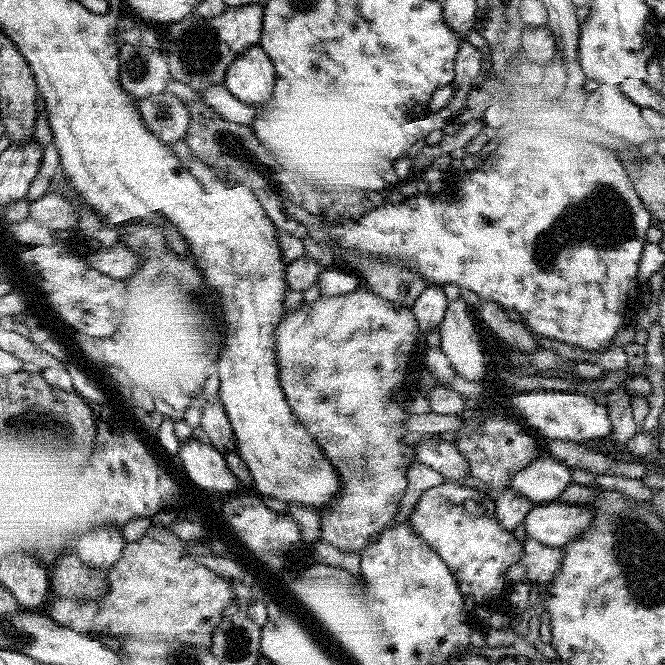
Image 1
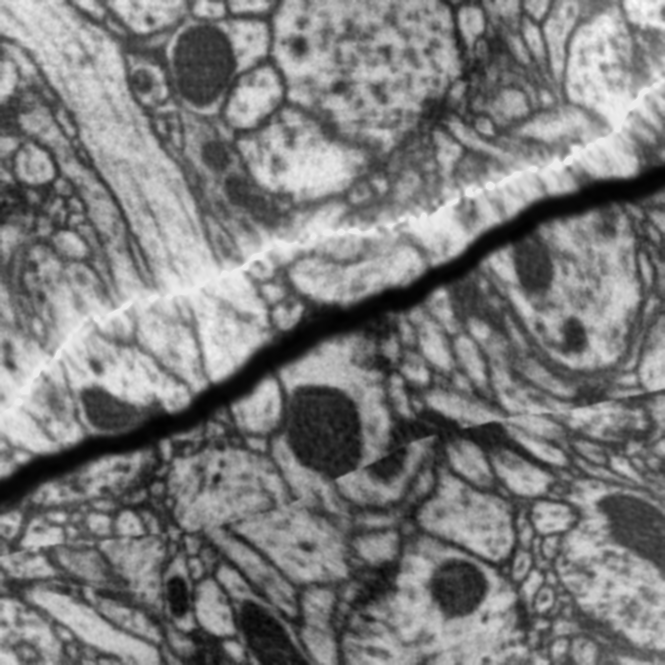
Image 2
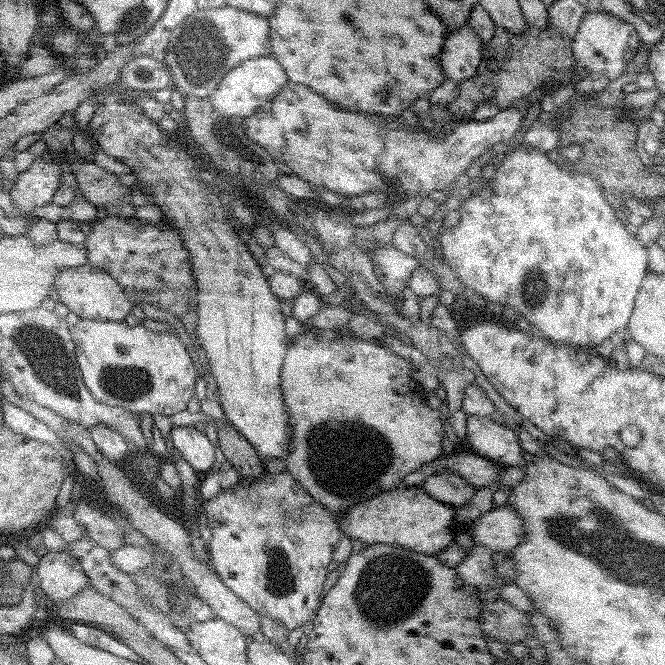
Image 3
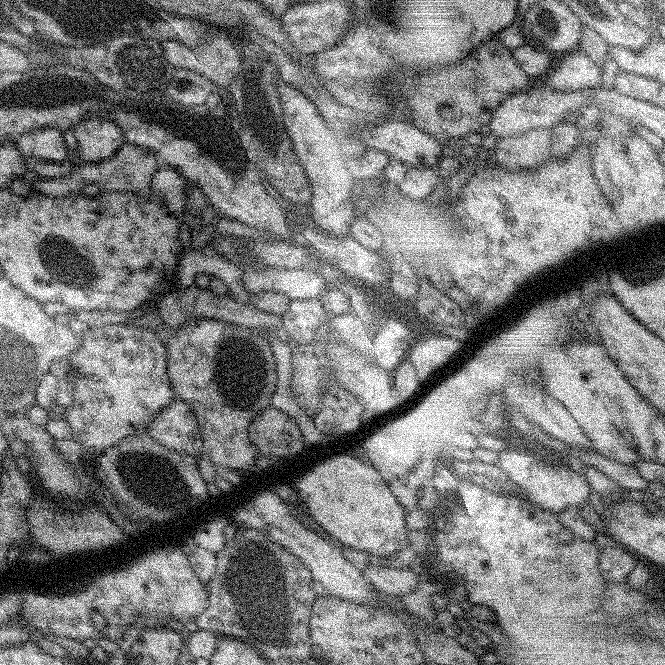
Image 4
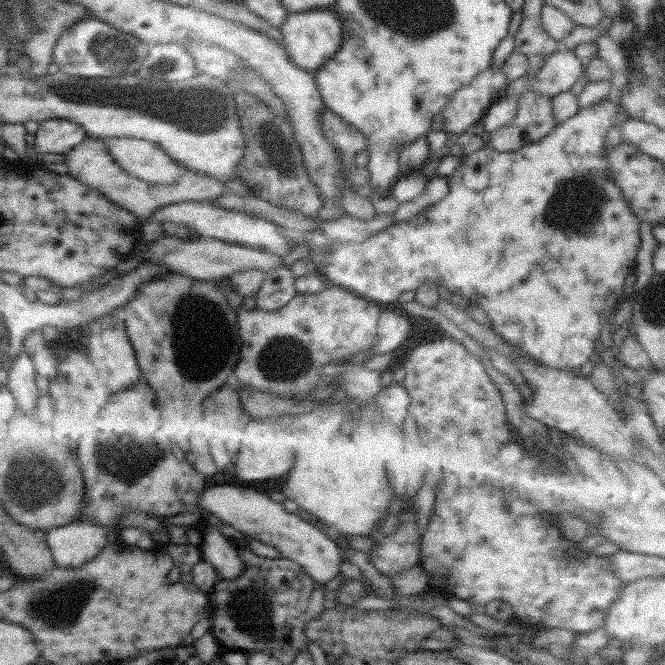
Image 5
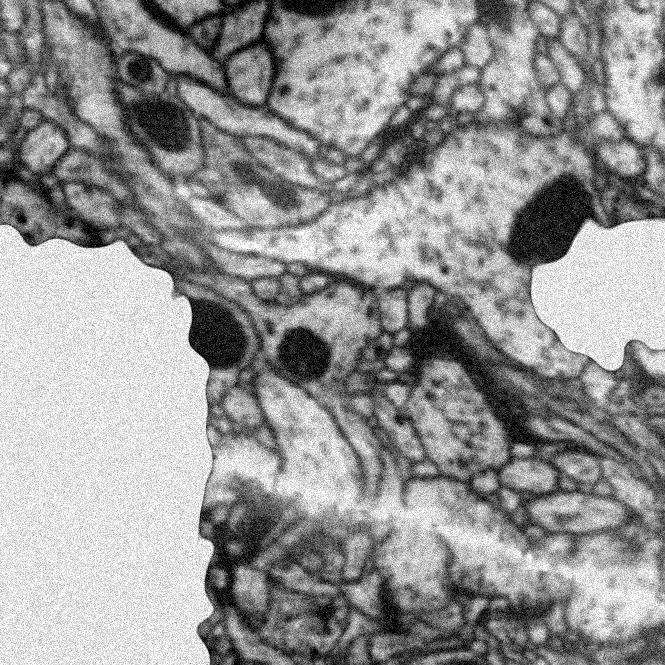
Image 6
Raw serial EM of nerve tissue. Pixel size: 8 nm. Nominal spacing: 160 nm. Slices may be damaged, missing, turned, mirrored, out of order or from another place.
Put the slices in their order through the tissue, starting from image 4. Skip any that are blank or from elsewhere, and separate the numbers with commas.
4, 5, 6, 1, 2, 3

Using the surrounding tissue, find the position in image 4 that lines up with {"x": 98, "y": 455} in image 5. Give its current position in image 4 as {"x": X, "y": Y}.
{"x": 112, "y": 487}

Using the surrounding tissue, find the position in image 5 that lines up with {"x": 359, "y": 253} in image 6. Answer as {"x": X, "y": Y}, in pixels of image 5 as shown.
{"x": 363, "y": 269}

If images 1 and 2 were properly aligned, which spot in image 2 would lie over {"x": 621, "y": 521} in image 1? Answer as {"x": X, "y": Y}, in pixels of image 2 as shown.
{"x": 638, "y": 519}

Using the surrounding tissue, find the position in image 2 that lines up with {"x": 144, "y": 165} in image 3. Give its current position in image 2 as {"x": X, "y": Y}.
{"x": 131, "y": 176}

